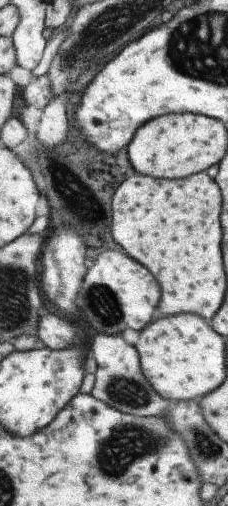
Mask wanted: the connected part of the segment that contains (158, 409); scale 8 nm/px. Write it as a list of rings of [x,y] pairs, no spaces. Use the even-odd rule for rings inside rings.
[[[96,333],[90,341],[90,352],[96,360],[96,372],[90,396],[114,410],[137,417],[157,417],[170,409],[170,402],[151,389],[146,377],[142,376],[138,353],[127,345],[120,334]]]

